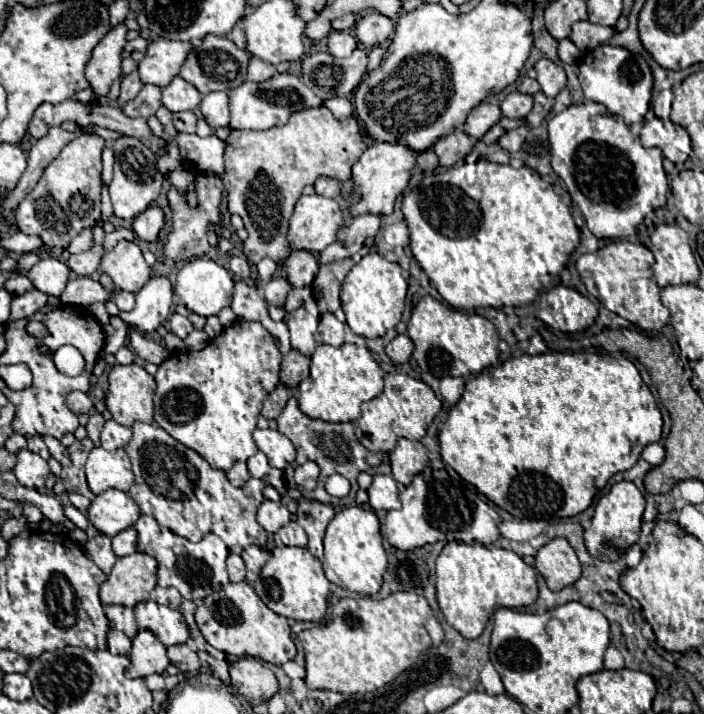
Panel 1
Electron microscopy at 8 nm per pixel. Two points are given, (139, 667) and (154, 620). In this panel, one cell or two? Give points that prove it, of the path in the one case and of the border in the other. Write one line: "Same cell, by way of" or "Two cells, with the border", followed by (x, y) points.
Two cells, with the border (139, 628), (147, 629), (148, 631), (152, 631), (152, 633), (155, 633), (156, 637), (158, 637), (158, 639), (167, 648)

